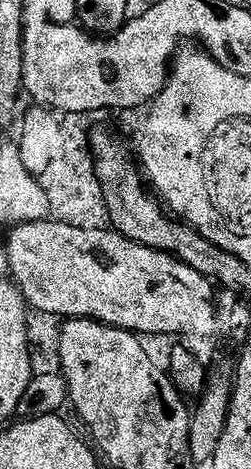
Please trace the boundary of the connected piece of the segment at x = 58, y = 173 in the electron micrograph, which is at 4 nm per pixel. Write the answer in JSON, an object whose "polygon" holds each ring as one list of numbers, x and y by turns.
{"polygon":[[65,114,60,118,62,127,62,151,48,166,43,180,48,195,51,216,66,226,80,230,102,230,111,226,111,213,104,199,103,187,95,175,94,156,90,150,89,135,92,131,87,114]]}

